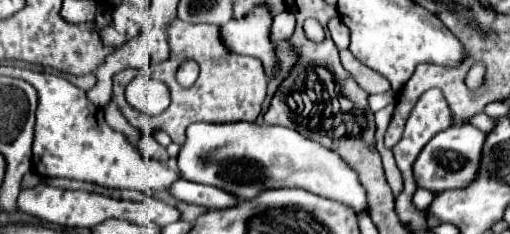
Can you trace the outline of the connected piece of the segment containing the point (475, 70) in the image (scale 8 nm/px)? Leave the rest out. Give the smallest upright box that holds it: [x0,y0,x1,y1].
[466,61,484,89]

